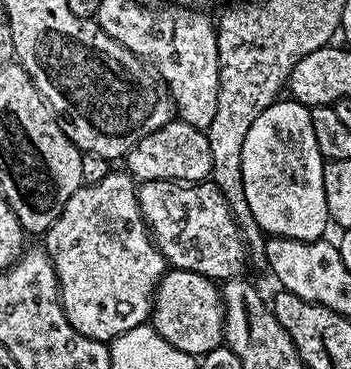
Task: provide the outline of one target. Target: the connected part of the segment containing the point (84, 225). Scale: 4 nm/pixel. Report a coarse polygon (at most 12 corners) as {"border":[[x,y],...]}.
{"border":[[129,173],[82,185],[44,235],[68,324],[143,325],[168,269]]}

